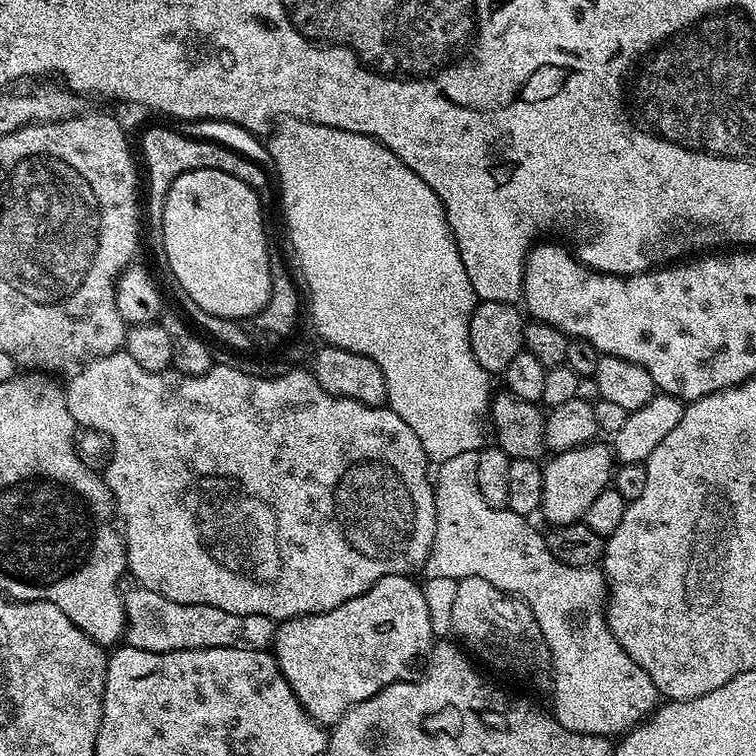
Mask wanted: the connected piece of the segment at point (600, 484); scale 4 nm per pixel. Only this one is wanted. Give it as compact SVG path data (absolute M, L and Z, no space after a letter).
M593 442L583 444L574 450L555 453L549 464L543 465L544 469L544 489L542 490L542 502L540 512L549 520L549 525L559 526L562 524L574 524L583 521L586 509L594 503L594 498L602 494L602 490L609 487L614 480L614 457L611 447L607 443Z

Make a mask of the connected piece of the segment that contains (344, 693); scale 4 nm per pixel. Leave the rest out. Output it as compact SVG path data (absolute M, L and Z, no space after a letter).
M411 575L383 576L378 582L374 582L374 586L370 586L370 590L358 594L358 598L350 598L350 602L342 602L342 606L334 606L334 610L326 610L313 616L296 616L293 620L283 621L277 627L274 641L276 661L286 678L286 682L290 682L290 690L294 690L298 702L306 710L306 714L311 720L315 720L321 726L335 726L351 708L358 706L358 702L366 702L366 698L374 698L374 694L378 694L386 686L400 683L409 675L408 667L419 656L420 659L427 657L428 653L432 651L434 643L434 637L432 637L432 612L428 609L428 600L424 597L423 590L412 579Z

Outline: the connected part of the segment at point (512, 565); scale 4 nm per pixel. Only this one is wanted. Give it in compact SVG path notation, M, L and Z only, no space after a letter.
M479 452L457 454L449 460L439 461L434 472L436 494L436 529L434 542L422 572L432 580L445 576L449 582L466 578L482 578L490 586L498 586L506 594L523 600L542 630L548 652L552 656L550 677L552 676L552 705L557 722L571 732L591 736L619 737L637 727L657 707L658 693L650 674L622 650L622 646L608 629L608 622L602 609L606 604L606 577L599 567L579 568L558 562L548 548L545 533L539 532L526 516L511 512L508 507L492 508L490 502L482 498L478 490Z

